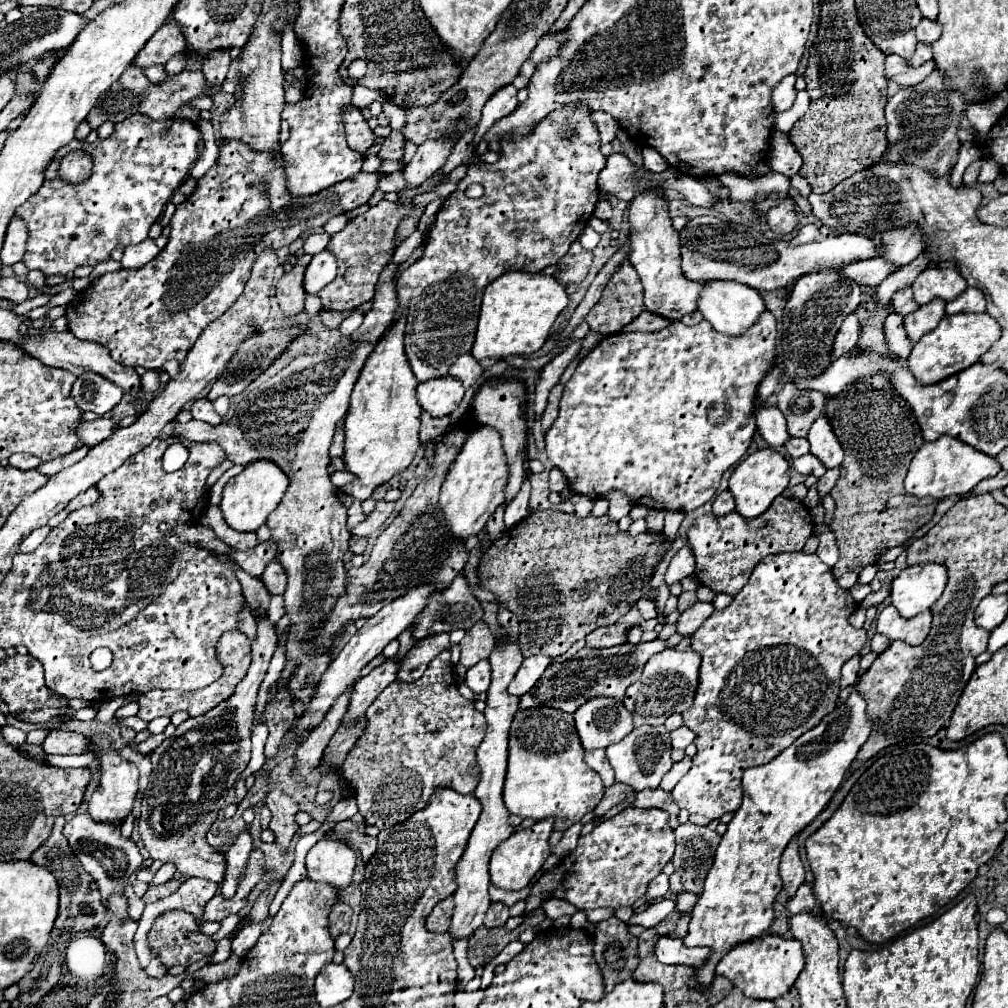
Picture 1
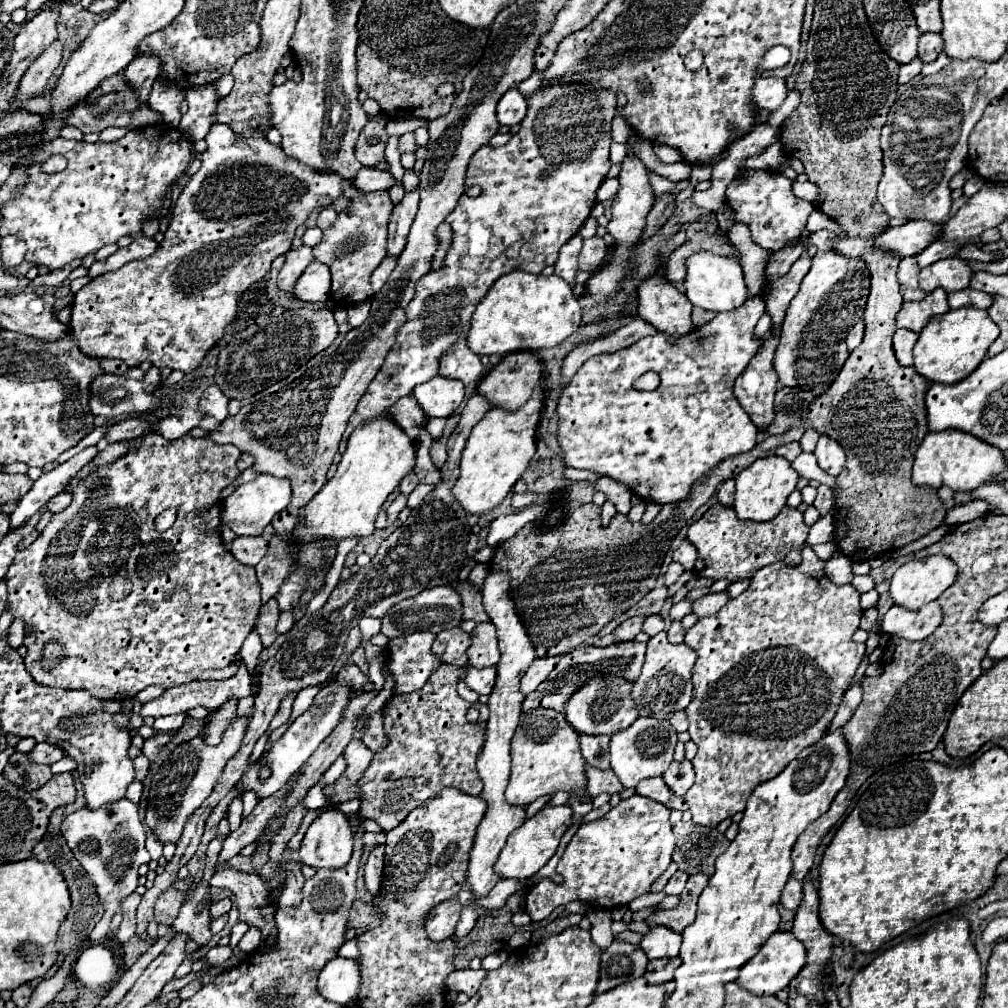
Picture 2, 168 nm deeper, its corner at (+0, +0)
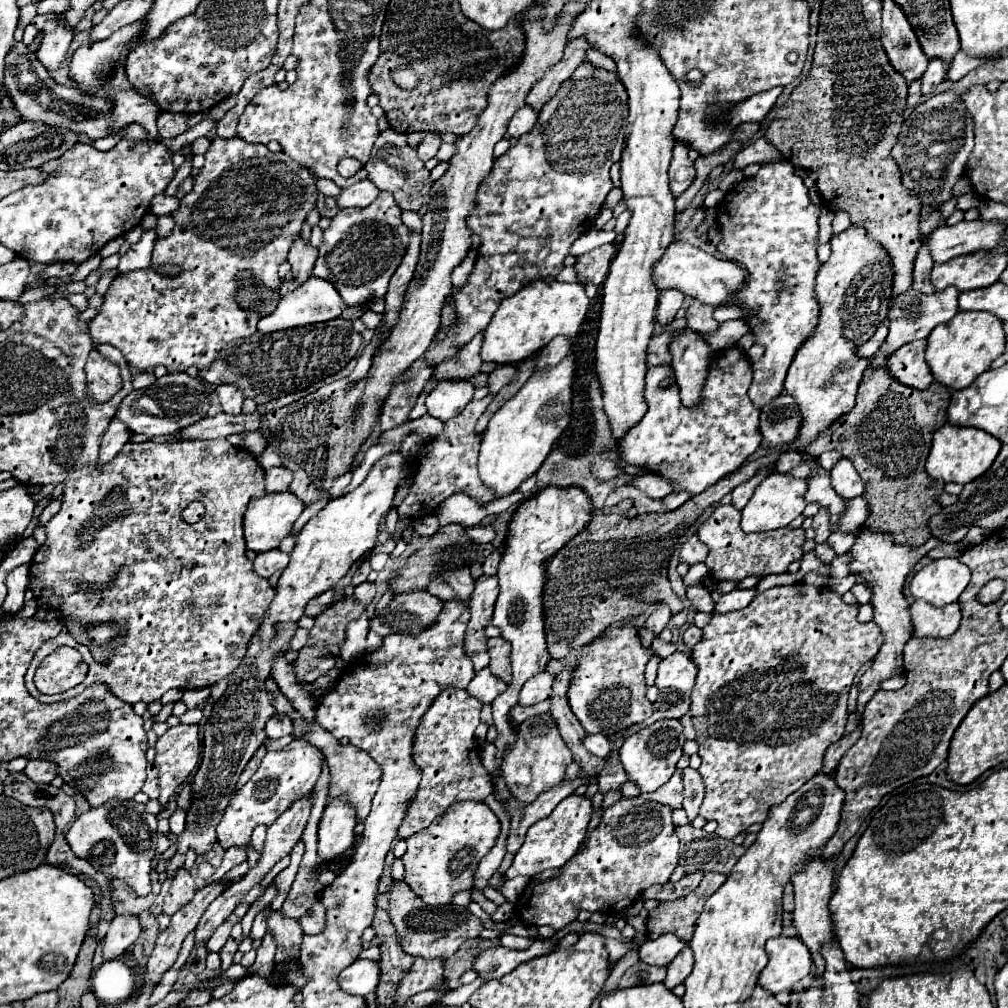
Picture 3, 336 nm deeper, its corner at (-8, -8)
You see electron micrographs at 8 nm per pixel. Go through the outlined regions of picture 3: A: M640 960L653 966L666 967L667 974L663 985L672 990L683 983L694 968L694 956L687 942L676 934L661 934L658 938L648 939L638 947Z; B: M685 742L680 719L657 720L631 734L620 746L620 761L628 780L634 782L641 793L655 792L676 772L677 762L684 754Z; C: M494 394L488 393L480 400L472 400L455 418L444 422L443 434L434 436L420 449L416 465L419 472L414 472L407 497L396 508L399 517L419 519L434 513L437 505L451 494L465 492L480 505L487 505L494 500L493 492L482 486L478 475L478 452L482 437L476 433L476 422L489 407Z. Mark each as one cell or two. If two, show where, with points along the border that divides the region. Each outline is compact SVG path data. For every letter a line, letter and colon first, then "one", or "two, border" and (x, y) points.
A: two, border (687, 944), (675, 956), (665, 966)
B: one
C: one

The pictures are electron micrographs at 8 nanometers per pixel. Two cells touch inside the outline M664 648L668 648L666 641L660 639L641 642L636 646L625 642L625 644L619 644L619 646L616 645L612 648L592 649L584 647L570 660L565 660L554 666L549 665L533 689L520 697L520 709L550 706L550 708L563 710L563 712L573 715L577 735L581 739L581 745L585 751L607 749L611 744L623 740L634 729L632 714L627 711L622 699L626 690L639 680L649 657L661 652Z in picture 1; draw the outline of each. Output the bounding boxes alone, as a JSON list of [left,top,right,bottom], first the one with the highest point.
[[520,639,668,715],[573,699,634,751]]

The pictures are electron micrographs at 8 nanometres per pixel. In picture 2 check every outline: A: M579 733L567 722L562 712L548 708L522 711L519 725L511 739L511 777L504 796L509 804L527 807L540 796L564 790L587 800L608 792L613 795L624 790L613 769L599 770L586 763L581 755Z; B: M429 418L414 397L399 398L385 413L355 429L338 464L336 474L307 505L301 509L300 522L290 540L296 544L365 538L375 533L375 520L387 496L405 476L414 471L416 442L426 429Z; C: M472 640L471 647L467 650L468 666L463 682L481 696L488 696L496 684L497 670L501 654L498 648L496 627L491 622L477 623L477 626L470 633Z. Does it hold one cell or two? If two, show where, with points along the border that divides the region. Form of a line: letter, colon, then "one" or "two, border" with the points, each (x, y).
A: two, border (586, 763), (584, 765), (583, 778), (586, 794), (589, 798)
B: two, border (388, 413), (398, 426), (415, 442)
C: two, border (468, 665), (480, 668), (490, 665), (495, 667)

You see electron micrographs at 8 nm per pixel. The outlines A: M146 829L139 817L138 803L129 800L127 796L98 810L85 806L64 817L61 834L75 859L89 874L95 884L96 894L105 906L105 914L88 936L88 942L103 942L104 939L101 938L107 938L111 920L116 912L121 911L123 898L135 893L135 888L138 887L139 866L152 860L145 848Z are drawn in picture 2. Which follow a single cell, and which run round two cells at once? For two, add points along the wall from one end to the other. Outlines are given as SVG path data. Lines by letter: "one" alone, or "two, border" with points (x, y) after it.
A: one

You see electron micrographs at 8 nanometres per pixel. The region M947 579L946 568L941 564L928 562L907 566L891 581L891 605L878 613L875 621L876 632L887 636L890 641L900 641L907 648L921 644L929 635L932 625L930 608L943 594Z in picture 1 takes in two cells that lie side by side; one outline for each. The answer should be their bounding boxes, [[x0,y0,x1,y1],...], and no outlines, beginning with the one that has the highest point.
[[891,564,947,618],[875,605,932,648]]

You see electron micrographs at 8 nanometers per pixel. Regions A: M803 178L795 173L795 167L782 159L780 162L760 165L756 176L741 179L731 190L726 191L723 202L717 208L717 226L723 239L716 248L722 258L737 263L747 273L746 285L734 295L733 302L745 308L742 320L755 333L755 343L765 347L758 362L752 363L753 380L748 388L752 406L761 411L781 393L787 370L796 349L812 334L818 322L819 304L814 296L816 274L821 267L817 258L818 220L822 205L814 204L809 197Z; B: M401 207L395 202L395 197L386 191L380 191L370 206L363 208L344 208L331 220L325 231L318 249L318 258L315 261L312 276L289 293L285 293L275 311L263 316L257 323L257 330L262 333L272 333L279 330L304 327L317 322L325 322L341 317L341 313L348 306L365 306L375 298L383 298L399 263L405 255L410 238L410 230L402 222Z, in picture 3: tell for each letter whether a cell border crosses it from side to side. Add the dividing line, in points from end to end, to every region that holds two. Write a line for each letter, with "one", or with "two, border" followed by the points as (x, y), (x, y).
A: one
B: two, border (312, 276), (315, 275), (326, 279), (336, 289), (347, 306)

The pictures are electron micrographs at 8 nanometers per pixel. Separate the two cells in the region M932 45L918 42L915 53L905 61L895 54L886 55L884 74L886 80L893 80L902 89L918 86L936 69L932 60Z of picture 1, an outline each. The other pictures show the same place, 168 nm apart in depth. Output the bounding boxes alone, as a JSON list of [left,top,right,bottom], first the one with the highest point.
[[908,42,933,67],[884,54,935,89]]

